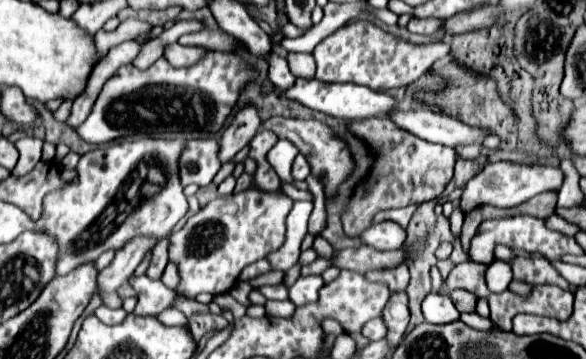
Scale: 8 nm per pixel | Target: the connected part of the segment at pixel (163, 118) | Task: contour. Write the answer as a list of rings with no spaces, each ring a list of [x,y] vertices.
[[[208,50],[206,58],[196,62],[196,66],[186,68],[174,68],[164,58],[158,58],[148,70],[138,70],[132,64],[120,66],[116,74],[104,84],[90,116],[84,124],[76,128],[78,136],[90,144],[106,144],[116,138],[132,136],[142,132],[142,120],[144,120],[144,134],[162,134],[162,132],[208,132],[218,134],[222,126],[226,124],[226,118],[230,116],[234,104],[238,102],[240,92],[250,84],[256,82],[258,72],[252,64],[242,60],[238,54]]]

